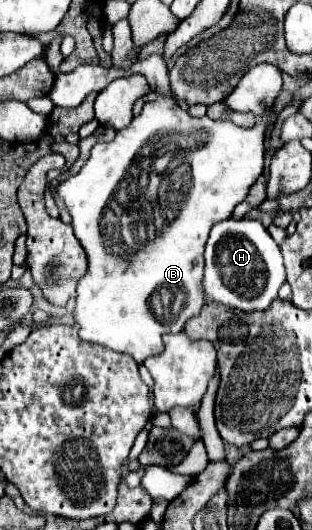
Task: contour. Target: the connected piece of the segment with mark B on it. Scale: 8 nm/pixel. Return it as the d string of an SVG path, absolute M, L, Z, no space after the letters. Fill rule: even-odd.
M148 56L146 60L140 60L138 64L134 64L130 68L134 74L142 74L148 84L152 86L154 94L156 94L156 100L152 102L146 102L140 116L134 116L130 126L128 128L122 128L116 132L116 138L110 140L110 142L100 142L92 148L90 152L90 158L86 160L86 164L80 168L78 174L66 178L62 184L56 186L56 194L64 200L70 216L72 216L72 228L74 228L74 234L76 238L80 240L82 248L86 250L86 256L88 256L88 270L86 274L78 280L78 294L76 294L76 306L74 306L74 312L72 312L72 318L74 318L74 324L78 326L78 334L82 340L86 342L94 342L94 344L102 344L106 348L112 348L116 352L126 352L130 354L136 362L144 362L148 356L158 356L162 354L164 346L162 346L162 334L164 332L182 332L184 324L198 316L202 306L204 306L204 294L202 294L202 266L204 266L204 244L206 244L206 238L210 234L210 228L216 224L216 222L222 222L226 218L232 216L232 210L238 202L242 202L250 190L250 186L262 176L262 170L264 170L264 136L266 136L266 130L268 130L268 124L270 124L270 116L276 114L276 104L272 106L266 106L266 110L256 116L256 122L252 128L240 128L236 124L230 124L228 120L212 120L210 116L202 116L202 118L194 118L190 116L186 110L182 110L178 106L178 102L172 98L172 92L170 92L170 82L168 82L168 68L164 64L164 58L162 56ZM126 234L132 234L134 238L134 246L128 246L124 242L124 236Z

